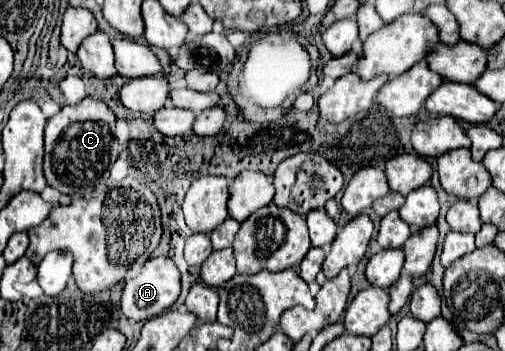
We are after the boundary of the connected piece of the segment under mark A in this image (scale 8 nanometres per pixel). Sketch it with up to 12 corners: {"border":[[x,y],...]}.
{"border":[[170,258],[146,260],[128,276],[120,304],[148,320],[180,296]]}

